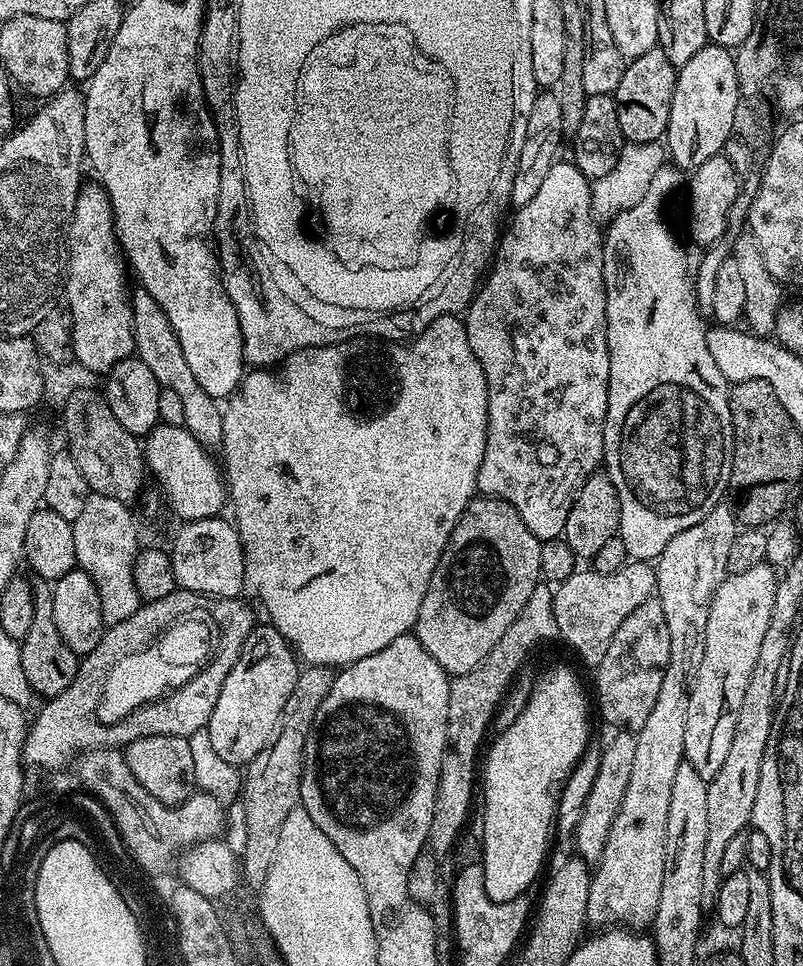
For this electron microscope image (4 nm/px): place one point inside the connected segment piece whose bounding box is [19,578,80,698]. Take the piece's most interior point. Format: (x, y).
(48, 665)

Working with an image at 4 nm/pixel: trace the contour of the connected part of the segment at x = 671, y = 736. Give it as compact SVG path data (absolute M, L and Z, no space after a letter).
M722 502L710 510L702 522L694 522L694 526L690 526L690 530L682 530L682 534L674 534L674 538L666 542L666 550L662 550L662 554L654 561L654 596L662 602L662 614L666 614L666 626L670 629L670 662L666 666L666 674L662 674L658 702L654 702L654 710L650 710L646 726L635 733L634 767L630 773L630 783L626 786L626 798L622 800L622 810L610 828L610 838L606 838L606 850L602 850L602 858L592 872L588 903L589 925L627 926L636 930L641 927L639 924L651 925L658 910L658 898L662 898L662 874L666 866L666 818L670 814L670 790L674 787L678 766L685 763L686 710L690 710L694 678L698 674L698 666L702 666L706 650L706 621L710 619L710 602L714 602L718 586L722 586L724 579L730 575L730 546L734 546L737 531L738 523L733 509Z

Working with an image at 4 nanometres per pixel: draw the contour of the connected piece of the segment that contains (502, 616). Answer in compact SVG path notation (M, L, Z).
M473 498L468 503L446 542L446 550L442 550L442 558L430 578L430 586L426 586L426 598L422 598L414 629L418 642L426 646L426 654L430 654L430 658L434 658L449 677L464 675L479 666L502 634L522 614L523 607L542 580L541 543L538 537L530 534L518 512L504 500Z

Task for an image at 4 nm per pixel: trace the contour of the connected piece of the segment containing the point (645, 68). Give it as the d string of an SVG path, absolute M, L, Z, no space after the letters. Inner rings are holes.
M658 46L625 63L622 82L618 82L614 99L618 110L618 126L622 128L627 143L654 142L667 133L677 71L670 58L666 58L666 54Z

